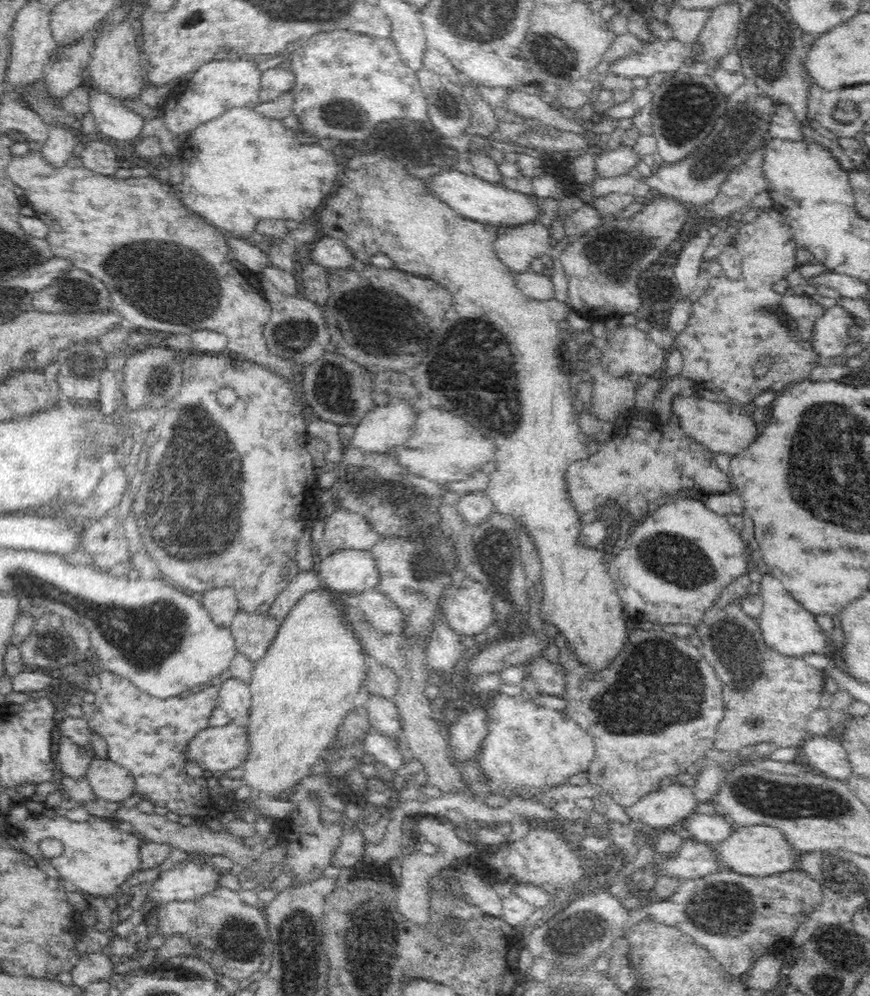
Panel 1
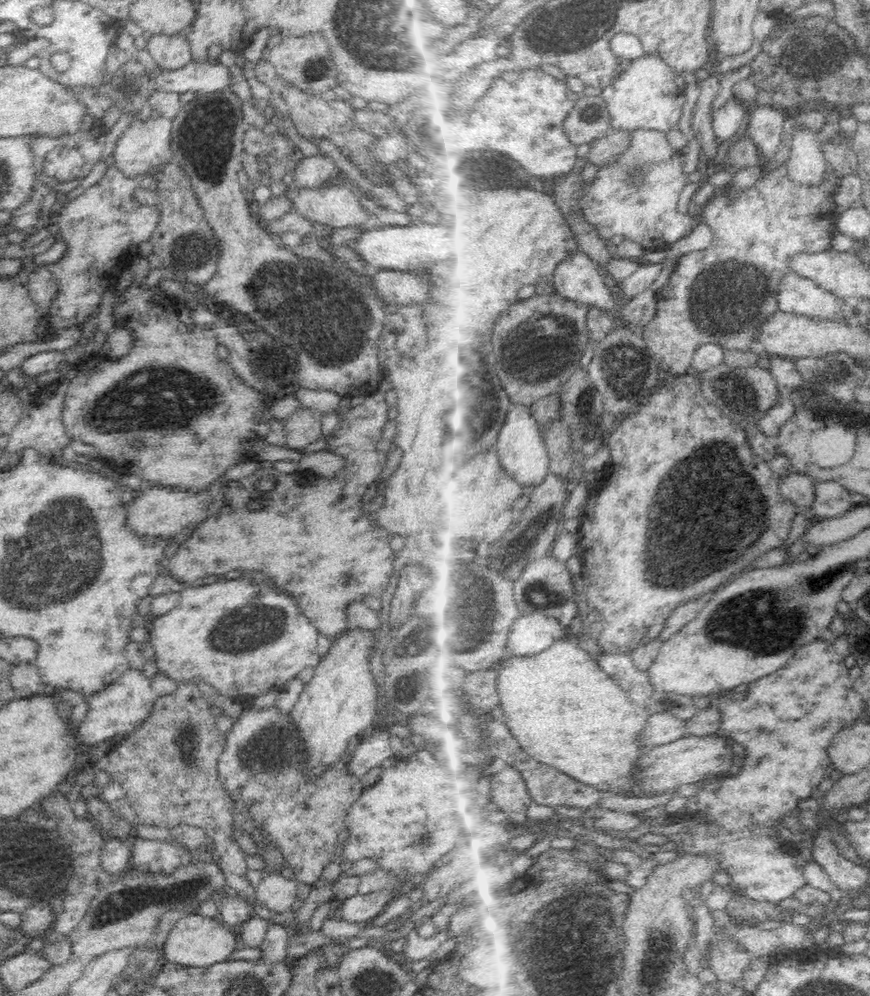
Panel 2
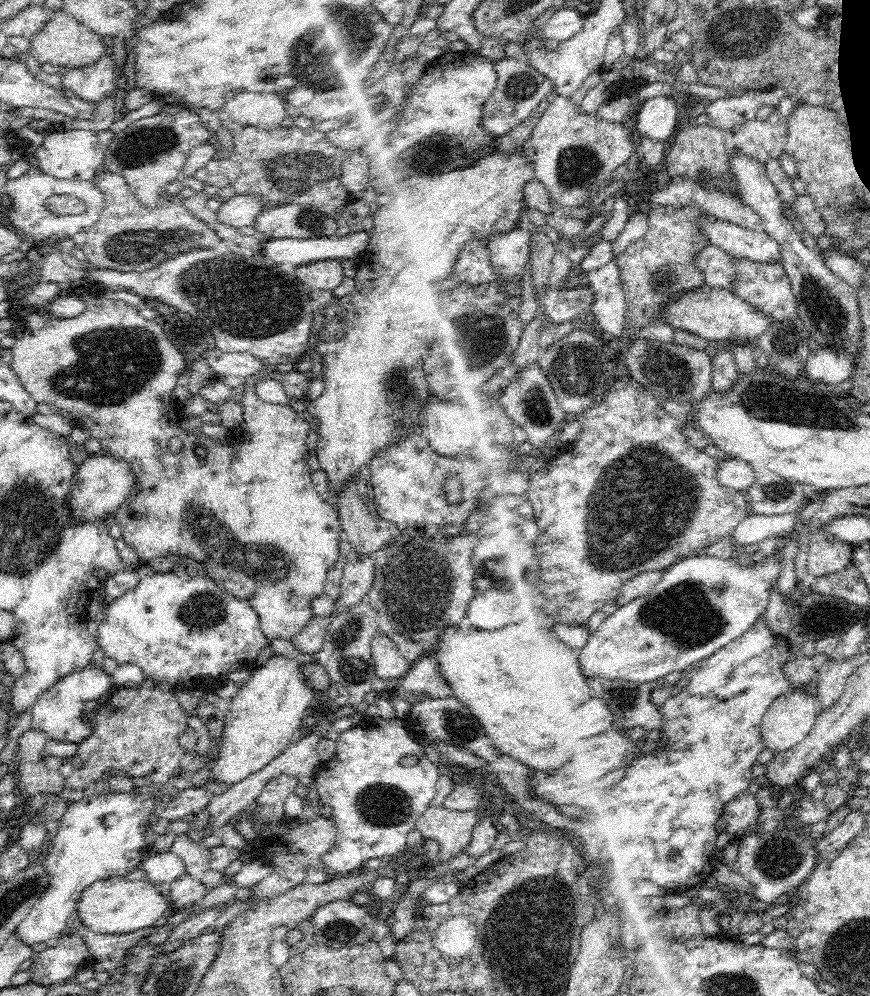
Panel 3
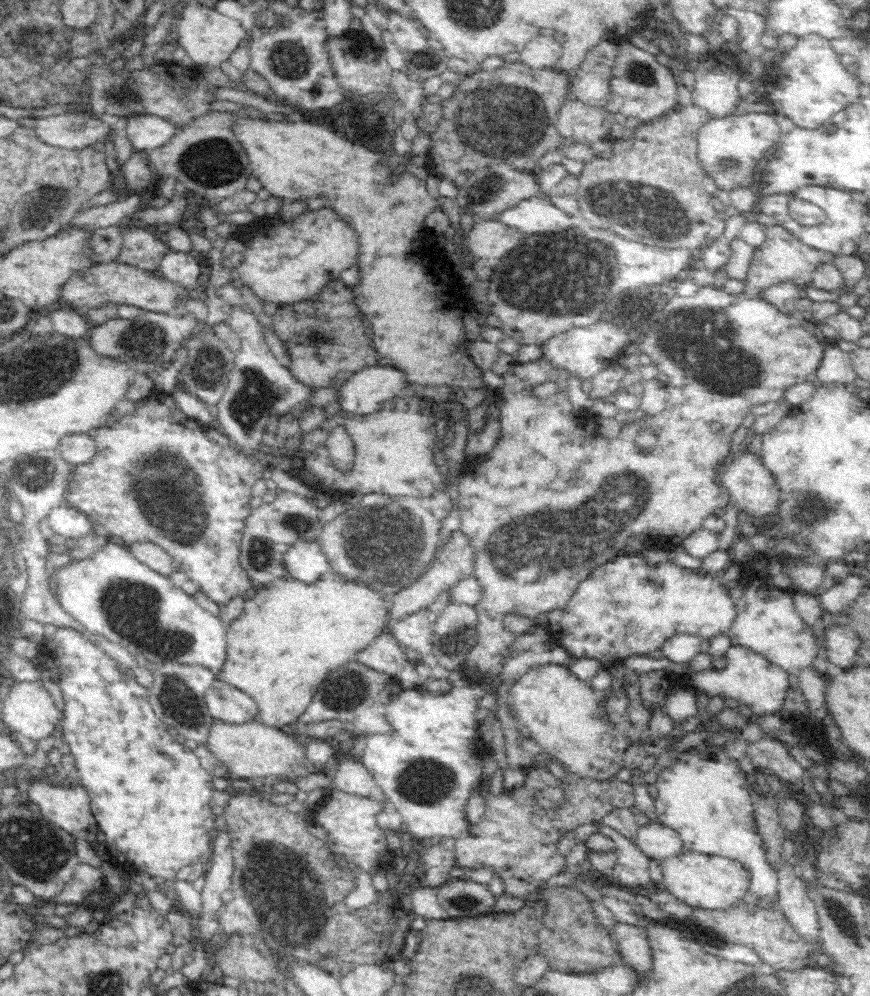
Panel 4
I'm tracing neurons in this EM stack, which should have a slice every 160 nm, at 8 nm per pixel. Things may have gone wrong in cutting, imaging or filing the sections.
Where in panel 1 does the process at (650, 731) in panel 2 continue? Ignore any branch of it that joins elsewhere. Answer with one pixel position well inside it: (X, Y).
(234, 699)

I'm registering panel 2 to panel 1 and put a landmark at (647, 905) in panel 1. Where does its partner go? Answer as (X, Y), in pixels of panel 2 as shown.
(306, 979)

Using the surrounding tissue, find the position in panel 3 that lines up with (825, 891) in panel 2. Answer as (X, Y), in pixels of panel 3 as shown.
(737, 879)

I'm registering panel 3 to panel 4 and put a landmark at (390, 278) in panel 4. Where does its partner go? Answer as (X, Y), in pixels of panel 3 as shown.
(416, 303)

